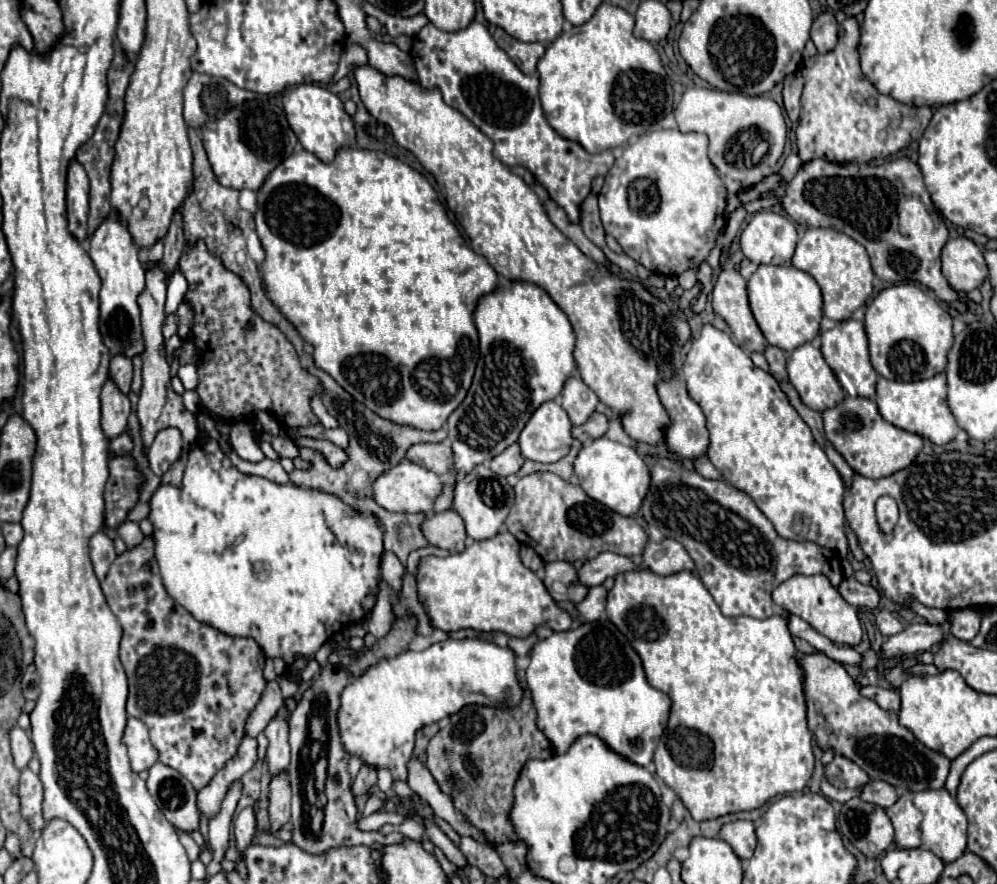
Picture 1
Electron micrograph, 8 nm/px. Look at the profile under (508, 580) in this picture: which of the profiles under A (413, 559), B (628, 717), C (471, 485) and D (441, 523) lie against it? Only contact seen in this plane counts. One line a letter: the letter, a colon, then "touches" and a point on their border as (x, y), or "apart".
A: touches (420, 560)
B: touches (560, 631)
C: touches (489, 537)
D: touches (460, 551)

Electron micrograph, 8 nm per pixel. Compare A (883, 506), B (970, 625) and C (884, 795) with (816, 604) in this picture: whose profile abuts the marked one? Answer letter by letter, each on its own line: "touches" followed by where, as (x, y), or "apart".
A: apart
B: apart
C: apart

